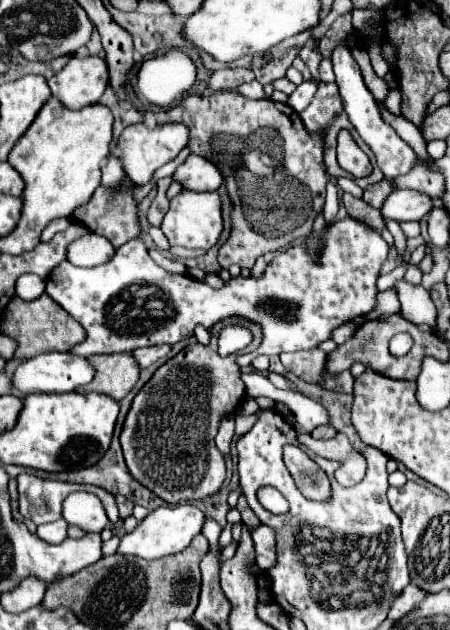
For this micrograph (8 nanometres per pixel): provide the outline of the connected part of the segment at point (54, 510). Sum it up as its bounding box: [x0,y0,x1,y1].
[17,473,119,525]

